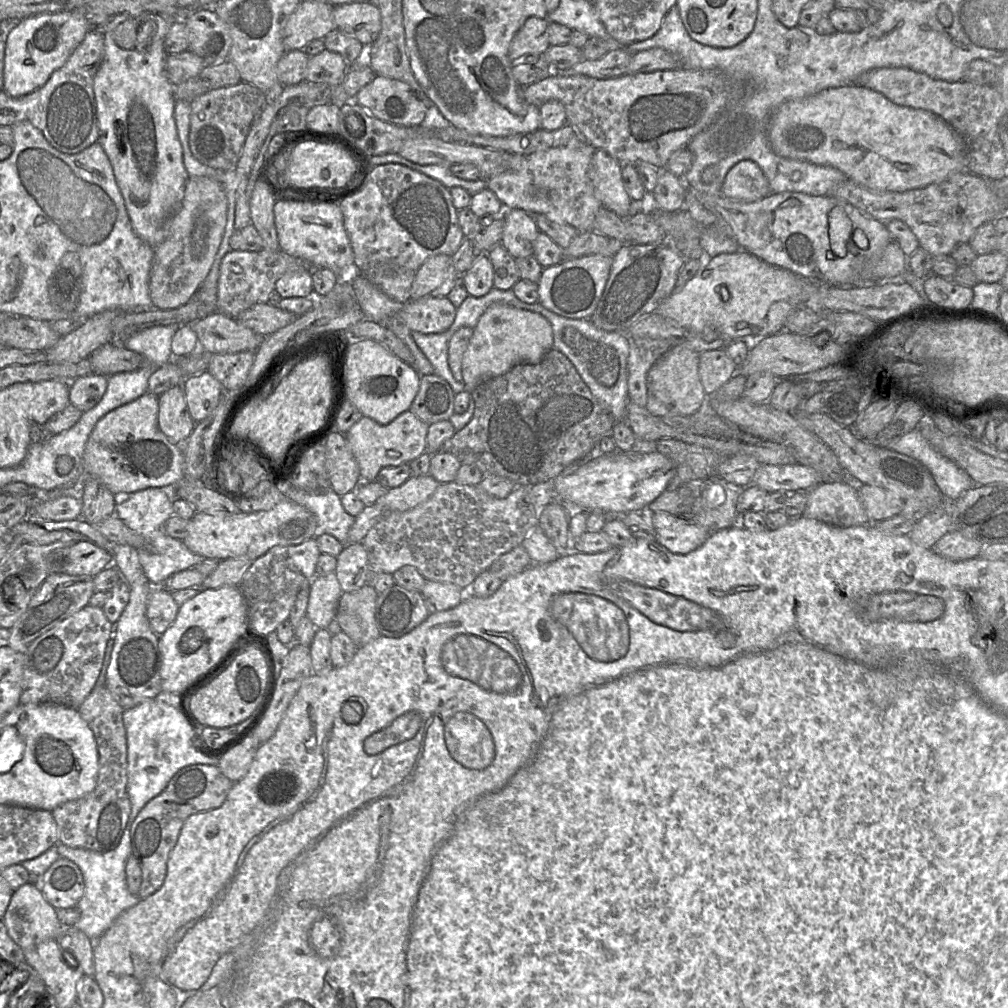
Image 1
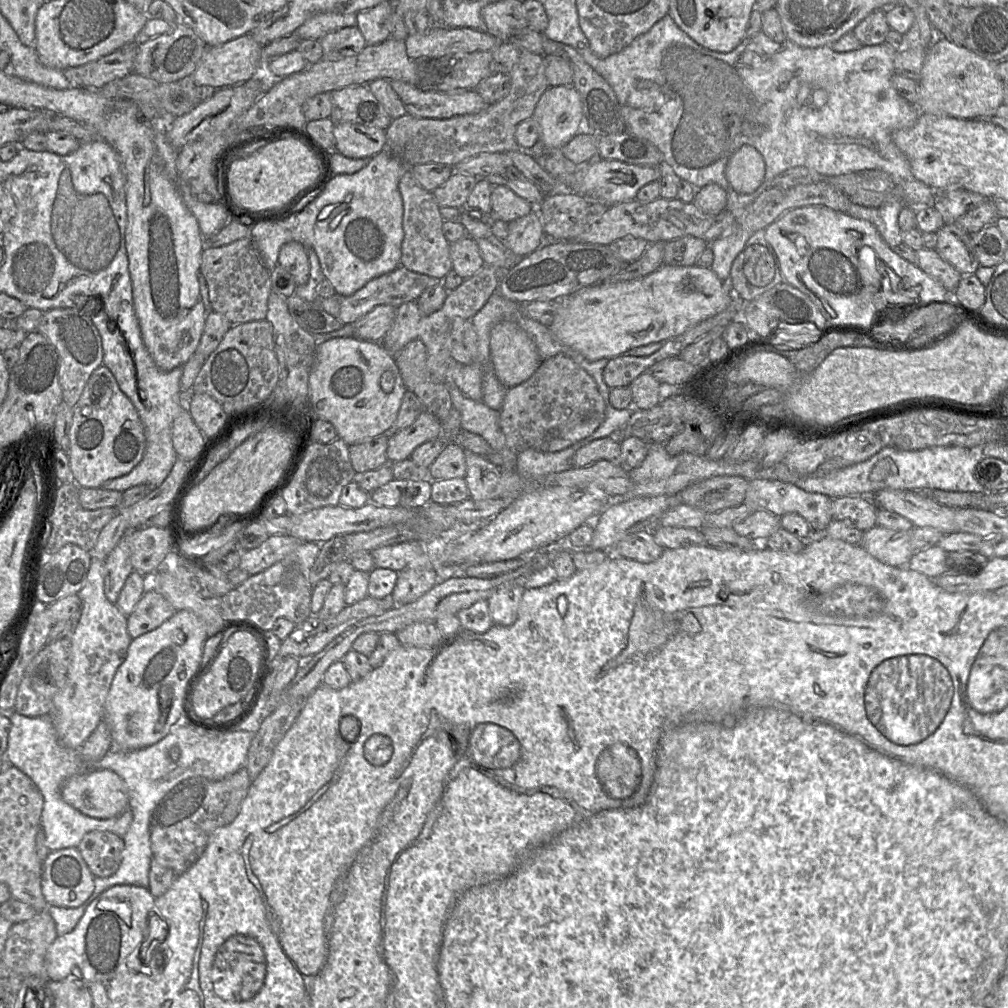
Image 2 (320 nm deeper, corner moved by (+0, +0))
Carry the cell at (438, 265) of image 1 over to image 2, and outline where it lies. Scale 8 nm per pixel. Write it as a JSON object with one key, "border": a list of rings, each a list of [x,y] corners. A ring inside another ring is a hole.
{"border":[[[391,305],[374,307],[362,318],[353,322],[354,336],[382,344],[382,338],[394,323],[396,308]]]}

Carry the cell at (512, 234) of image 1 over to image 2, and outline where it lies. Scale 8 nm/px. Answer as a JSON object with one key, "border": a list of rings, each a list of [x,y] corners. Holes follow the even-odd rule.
{"border":[[[503,185],[492,187],[491,203],[494,217],[507,223],[529,214],[535,208],[529,201]]]}

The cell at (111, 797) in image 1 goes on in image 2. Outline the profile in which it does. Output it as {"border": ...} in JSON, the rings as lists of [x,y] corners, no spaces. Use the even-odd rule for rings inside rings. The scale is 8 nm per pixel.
{"border":[[[91,831],[77,848],[95,877],[110,877],[120,866],[124,841],[109,831]]]}

